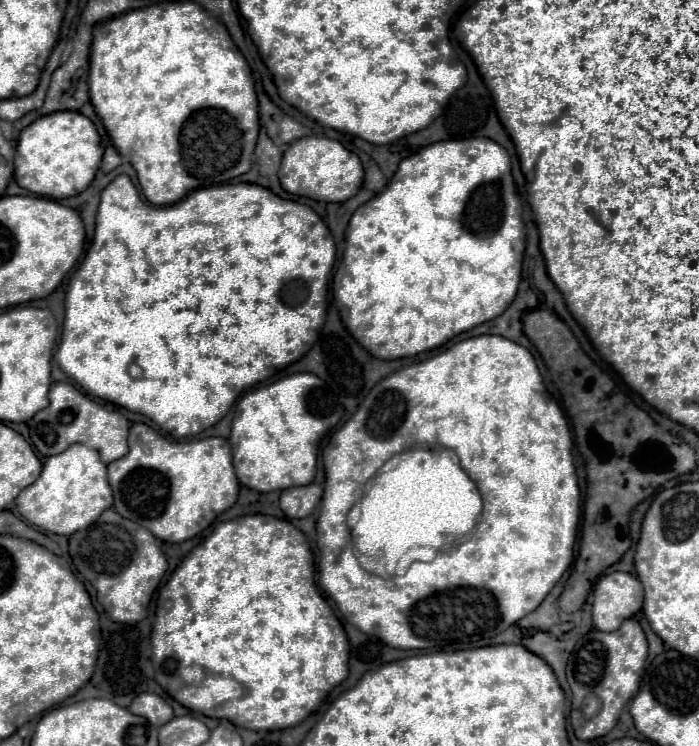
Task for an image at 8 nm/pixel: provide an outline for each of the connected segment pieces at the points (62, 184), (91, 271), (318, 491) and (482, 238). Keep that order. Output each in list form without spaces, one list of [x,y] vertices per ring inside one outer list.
[[[54,112],[36,118],[30,126],[20,132],[14,178],[16,184],[38,196],[62,200],[84,192],[100,168],[104,148],[92,120],[80,112]]]
[[[120,174],[102,192],[91,243],[68,284],[62,338],[51,365],[60,366],[80,392],[144,414],[174,438],[194,436],[214,426],[220,418],[226,416],[230,406],[244,390],[268,380],[274,372],[300,360],[312,348],[324,324],[329,304],[326,294],[336,258],[332,234],[310,206],[282,200],[280,196],[258,184],[240,182],[198,188],[172,206],[150,206],[140,198],[132,180],[126,174]]]
[[[308,484],[298,488],[286,488],[280,494],[280,508],[284,514],[294,518],[306,518],[314,512],[318,502],[322,500],[322,486],[320,484]]]
[[[488,138],[442,140],[400,162],[388,186],[352,214],[344,260],[332,280],[342,322],[362,348],[380,360],[416,356],[506,310],[518,291],[526,248],[512,186],[508,152]]]

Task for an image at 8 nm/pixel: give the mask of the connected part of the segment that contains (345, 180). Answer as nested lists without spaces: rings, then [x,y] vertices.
[[[300,138],[294,140],[284,152],[282,166],[278,170],[280,184],[286,192],[294,196],[306,196],[318,202],[344,202],[352,198],[362,184],[362,164],[360,158],[348,152],[340,142],[330,138]]]

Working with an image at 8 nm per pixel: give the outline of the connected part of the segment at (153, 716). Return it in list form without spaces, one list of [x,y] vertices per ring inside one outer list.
[[[142,692],[134,698],[134,702],[128,708],[132,714],[144,716],[148,722],[152,722],[154,726],[162,726],[166,724],[170,718],[174,718],[170,704],[166,704],[158,694],[150,694],[150,692]]]

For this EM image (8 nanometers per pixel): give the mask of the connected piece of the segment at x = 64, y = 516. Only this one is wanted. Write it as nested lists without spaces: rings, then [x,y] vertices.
[[[74,444],[62,454],[50,456],[44,462],[40,478],[18,494],[16,508],[32,526],[52,534],[70,536],[90,526],[90,522],[96,522],[102,510],[112,508],[112,490],[106,478],[106,464],[100,460],[98,450],[84,444]]]

